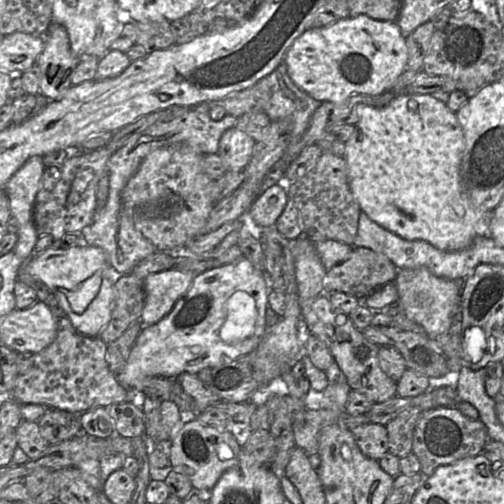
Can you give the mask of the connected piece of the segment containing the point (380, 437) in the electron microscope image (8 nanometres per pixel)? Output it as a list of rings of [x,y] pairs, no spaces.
[[[370,423],[359,425],[351,431],[357,445],[366,457],[379,461],[389,452],[388,431],[385,425]]]

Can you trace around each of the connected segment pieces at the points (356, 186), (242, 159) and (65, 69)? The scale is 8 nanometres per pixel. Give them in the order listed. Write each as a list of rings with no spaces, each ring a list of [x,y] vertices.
[[[404,94],[395,97],[382,107],[370,106],[364,103],[357,105],[358,121],[349,140],[345,142],[345,159],[347,162],[348,179],[351,191],[367,216],[394,234],[406,240],[424,240],[444,251],[458,251],[468,247],[478,236],[488,235],[489,218],[491,213],[483,213],[474,209],[467,200],[460,184],[459,169],[464,151],[464,134],[457,120],[445,103],[430,94]]]
[[[237,126],[221,136],[218,154],[228,170],[243,170],[248,164],[256,141]]]
[[[51,24],[44,42],[45,47],[36,62],[40,69],[40,93],[49,100],[59,100],[71,86],[72,73],[80,59],[72,53],[69,36],[63,25]]]

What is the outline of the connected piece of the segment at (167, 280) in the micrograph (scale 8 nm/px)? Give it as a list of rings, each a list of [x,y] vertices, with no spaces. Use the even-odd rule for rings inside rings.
[[[177,269],[165,270],[157,273],[149,274],[144,279],[145,301],[141,315],[141,322],[144,326],[150,326],[159,322],[174,307],[178,299],[190,287],[195,275],[200,273],[192,273]]]

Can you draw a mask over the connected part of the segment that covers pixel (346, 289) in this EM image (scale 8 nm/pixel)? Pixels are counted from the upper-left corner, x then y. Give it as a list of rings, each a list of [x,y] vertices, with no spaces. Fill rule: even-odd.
[[[354,247],[346,260],[327,270],[324,293],[343,292],[362,299],[381,284],[394,281],[398,268],[385,255]]]

